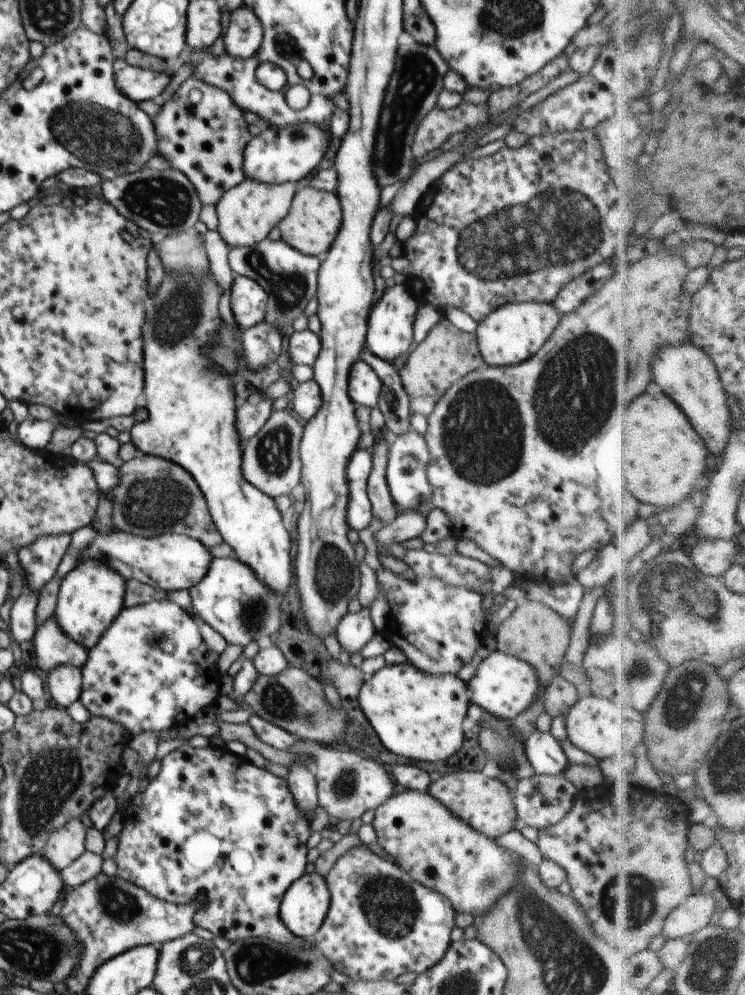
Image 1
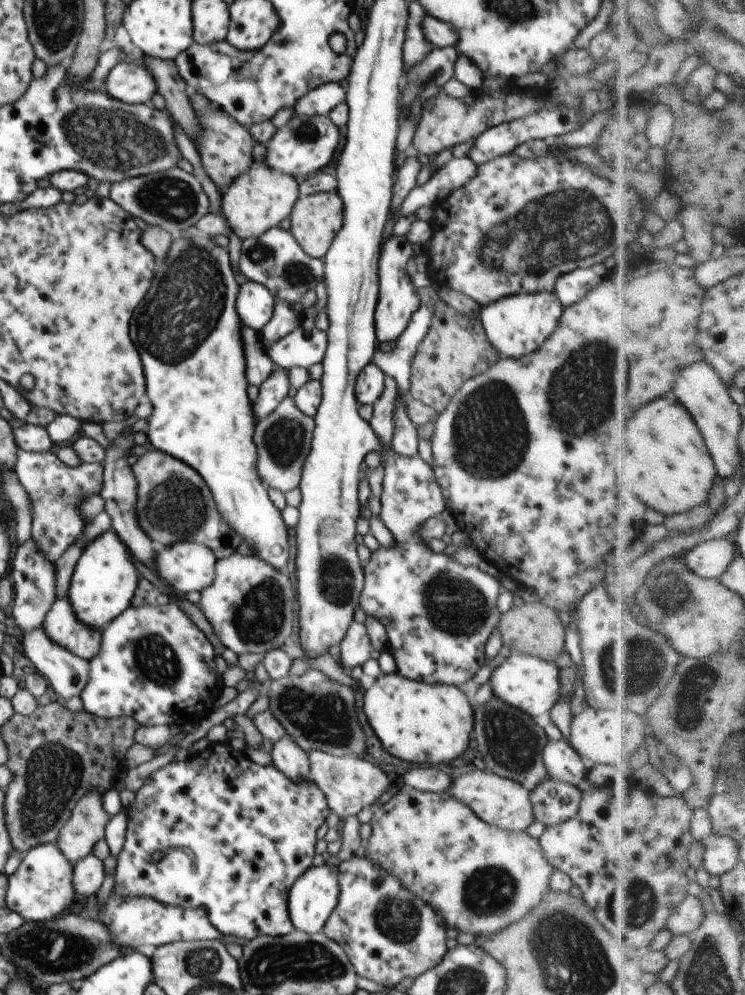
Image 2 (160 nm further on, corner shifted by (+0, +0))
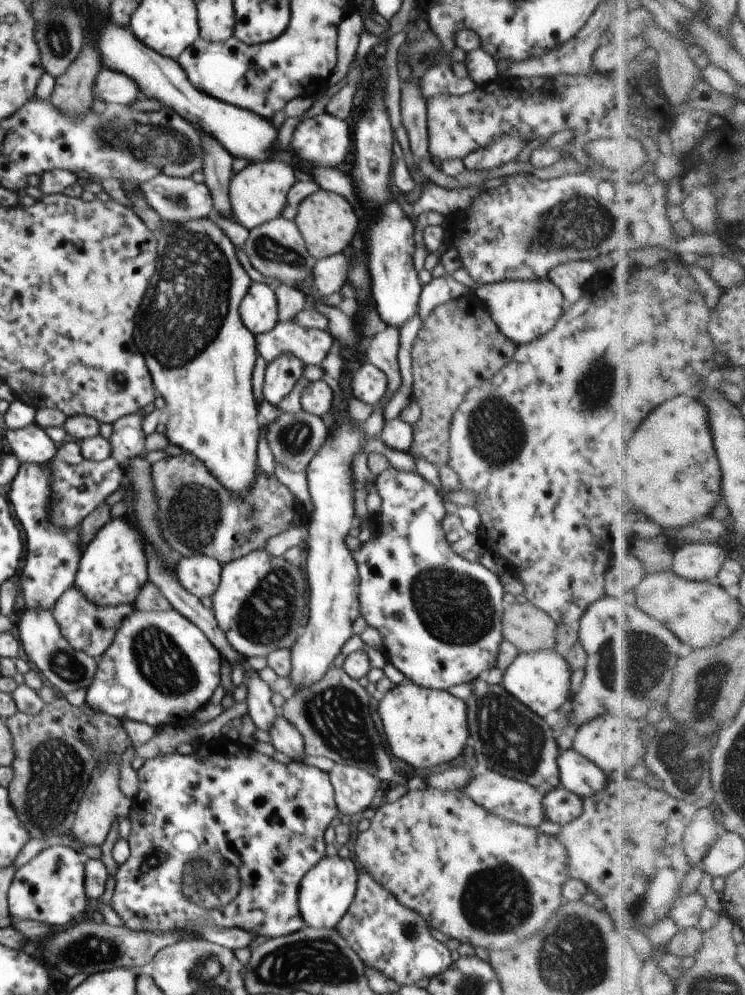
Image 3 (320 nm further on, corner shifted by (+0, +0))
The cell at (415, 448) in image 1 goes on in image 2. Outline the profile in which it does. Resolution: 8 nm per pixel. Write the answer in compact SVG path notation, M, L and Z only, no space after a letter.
M391 451L384 462L382 487L382 511L379 518L392 533L394 546L378 548L363 566L364 586L359 606L366 615L374 616L386 629L399 674L426 684L452 684L460 687L484 664L486 642L494 628L499 626L501 614L496 602L502 591L501 582L481 572L478 567L459 564L452 556L443 553L435 554L416 534L416 530L428 518L436 517L447 509L433 468L419 455L399 456Z

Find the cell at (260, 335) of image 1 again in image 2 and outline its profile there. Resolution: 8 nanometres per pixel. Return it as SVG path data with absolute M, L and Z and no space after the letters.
M275 300L272 318L260 332L261 341L266 349L301 325L300 313L299 310L294 311L293 306L290 306L288 302Z

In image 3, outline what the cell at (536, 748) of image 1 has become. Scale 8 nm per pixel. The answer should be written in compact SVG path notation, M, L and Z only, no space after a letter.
M573 748L560 750L557 765L560 786L566 787L581 799L593 797L597 792L602 792L610 780L601 768Z

